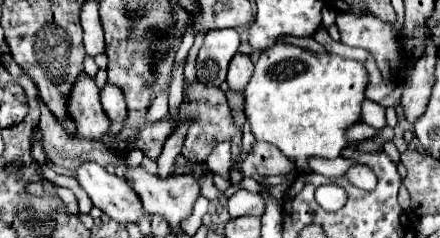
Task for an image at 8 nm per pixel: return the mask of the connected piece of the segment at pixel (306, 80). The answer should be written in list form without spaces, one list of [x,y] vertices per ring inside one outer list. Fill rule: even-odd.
[[[279,45],[261,53],[255,63],[255,73],[243,91],[243,111],[251,125],[255,141],[265,141],[275,145],[289,161],[295,163],[297,171],[311,173],[311,157],[337,157],[347,145],[345,129],[361,119],[361,101],[365,97],[367,73],[361,63],[351,59],[341,59],[337,55],[325,53],[315,55],[311,51],[299,49],[295,45]]]

